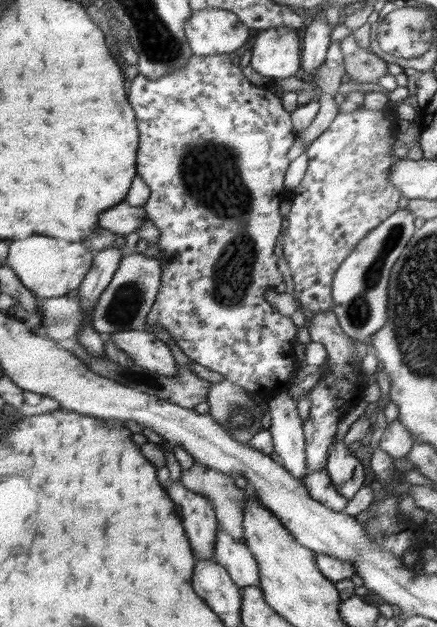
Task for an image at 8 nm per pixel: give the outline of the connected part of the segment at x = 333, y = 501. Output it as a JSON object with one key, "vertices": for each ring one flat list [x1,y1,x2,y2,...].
{"vertices":[[326,467,302,477,300,483,308,489,313,499,336,512,343,511,348,503,348,499,337,493]]}

